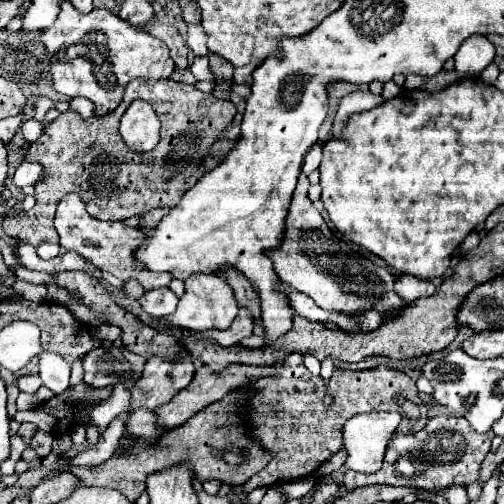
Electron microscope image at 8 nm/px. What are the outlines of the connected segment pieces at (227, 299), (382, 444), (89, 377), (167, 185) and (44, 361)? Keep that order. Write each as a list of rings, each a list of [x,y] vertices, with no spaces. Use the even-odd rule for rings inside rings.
[[[194,273],[194,277],[186,279],[186,291],[178,301],[178,307],[174,315],[164,317],[168,325],[174,327],[186,327],[192,331],[206,331],[206,329],[226,329],[232,325],[234,317],[238,313],[238,301],[232,291],[232,287],[226,283],[226,279],[220,273]]]
[[[360,413],[344,425],[344,449],[348,459],[346,469],[360,473],[374,473],[382,467],[386,445],[398,427],[400,413]]]
[[[118,347],[112,349],[92,349],[82,357],[84,383],[92,387],[106,387],[120,381],[120,377],[130,375],[130,367]]]
[[[172,79],[130,81],[122,105],[118,105],[114,113],[108,113],[108,117],[82,119],[74,111],[60,113],[54,121],[46,123],[42,135],[30,145],[26,155],[28,161],[44,169],[42,179],[34,185],[34,197],[38,201],[32,211],[6,215],[2,219],[4,233],[14,239],[16,245],[30,243],[34,249],[46,241],[58,243],[58,233],[52,223],[54,211],[58,201],[70,191],[78,191],[84,203],[94,203],[94,217],[108,221],[144,215],[156,207],[178,205],[182,195],[204,175],[198,165],[234,115],[236,105],[230,99],[218,99],[212,93],[202,93],[192,85]],[[134,99],[148,101],[162,121],[162,139],[150,153],[132,153],[118,133],[118,121]]]
[[[42,351],[40,353],[40,379],[42,383],[54,393],[54,395],[64,395],[66,389],[70,387],[68,377],[70,377],[70,365],[56,353]]]

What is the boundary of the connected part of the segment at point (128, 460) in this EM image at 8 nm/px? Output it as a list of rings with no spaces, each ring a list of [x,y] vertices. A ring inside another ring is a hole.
[[[248,385],[234,389],[222,401],[208,405],[206,409],[196,413],[196,417],[186,421],[184,425],[174,427],[172,431],[166,431],[156,445],[148,445],[144,439],[132,439],[130,447],[124,449],[122,441],[120,441],[118,451],[106,463],[98,465],[98,467],[74,467],[72,473],[76,473],[84,481],[84,485],[110,487],[110,489],[120,491],[128,499],[138,499],[146,491],[148,475],[158,473],[164,467],[174,467],[174,465],[182,465],[182,463],[188,463],[192,467],[194,477],[198,481],[216,479],[222,485],[238,487],[244,481],[248,481],[252,475],[256,475],[262,467],[266,467],[270,461],[270,453],[264,451],[258,443],[254,443],[248,435],[244,435],[244,427],[236,419],[236,411],[248,397],[246,387]],[[226,451],[242,455],[244,463],[240,463],[240,465],[226,463],[222,459],[222,453],[226,453]]]

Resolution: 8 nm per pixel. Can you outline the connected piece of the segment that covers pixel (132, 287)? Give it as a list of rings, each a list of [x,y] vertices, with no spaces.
[[[126,281],[122,287],[122,293],[130,299],[140,299],[146,291],[142,289],[142,285],[138,285],[138,281]]]

